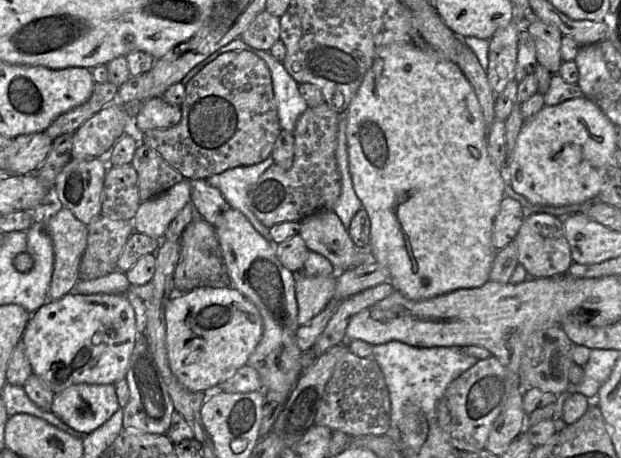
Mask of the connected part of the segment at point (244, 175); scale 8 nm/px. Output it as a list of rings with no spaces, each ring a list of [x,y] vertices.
[[[269,156],[258,164],[232,168],[218,175],[213,175],[207,178],[206,181],[221,192],[230,207],[240,211],[250,221],[256,231],[276,247],[278,244],[272,240],[271,228],[264,226],[254,215],[250,208],[248,197],[251,187],[274,163],[272,156]]]

